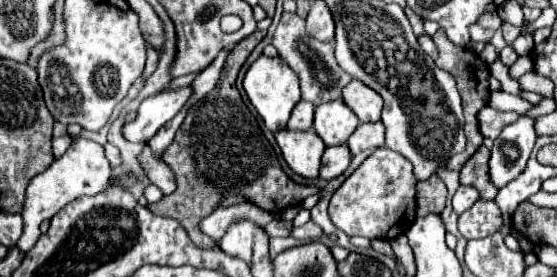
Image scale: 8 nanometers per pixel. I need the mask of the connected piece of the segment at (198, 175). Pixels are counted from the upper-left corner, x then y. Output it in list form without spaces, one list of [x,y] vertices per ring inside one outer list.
[[[256,30],[234,46],[216,88],[188,110],[188,116],[176,132],[174,142],[162,152],[162,160],[172,168],[178,186],[170,196],[164,196],[156,204],[148,204],[148,210],[180,220],[198,248],[218,246],[216,240],[200,230],[198,220],[210,216],[228,196],[244,196],[264,212],[280,214],[284,208],[298,206],[310,194],[320,192],[318,186],[302,186],[286,176],[274,154],[274,148],[262,134],[256,118],[242,102],[242,96],[236,88],[236,76],[242,64],[262,38],[264,32]]]

